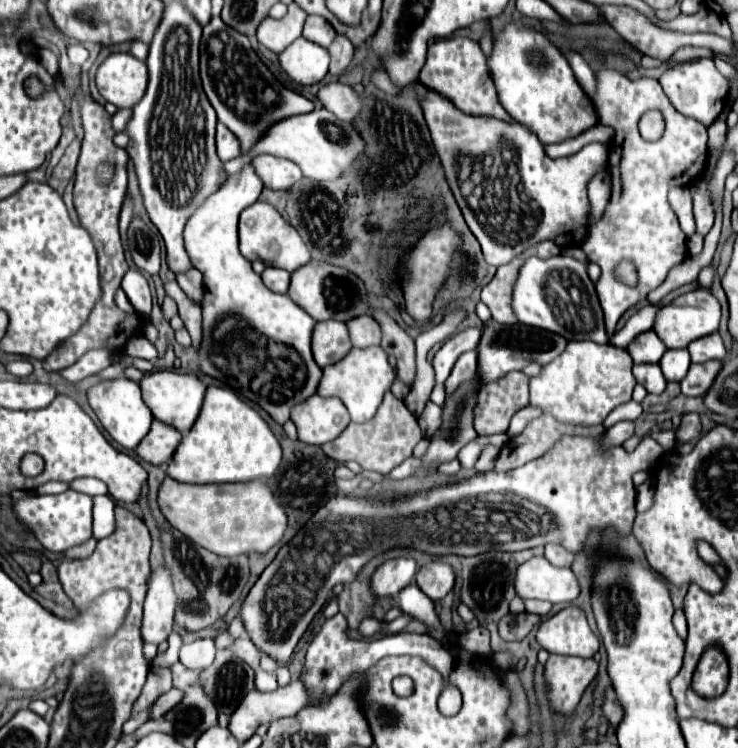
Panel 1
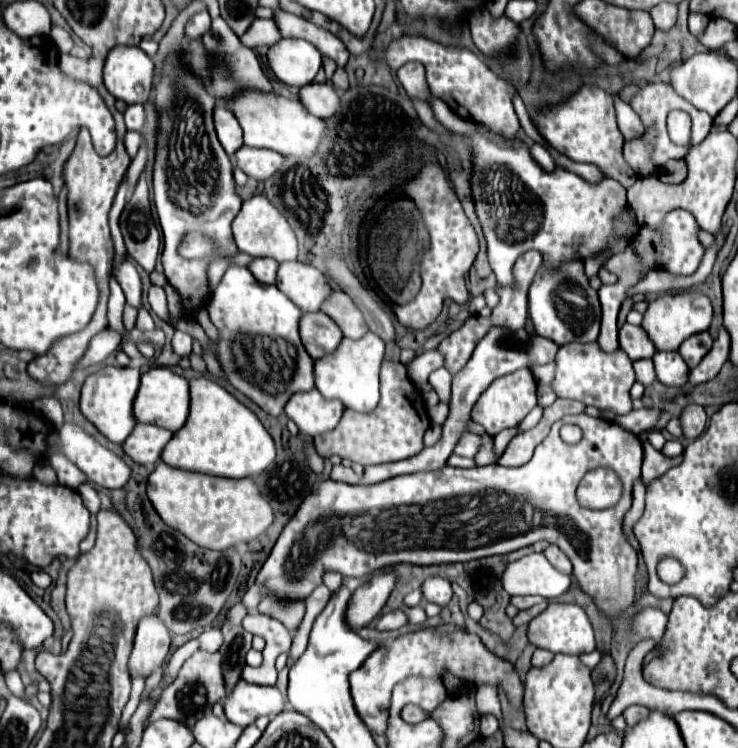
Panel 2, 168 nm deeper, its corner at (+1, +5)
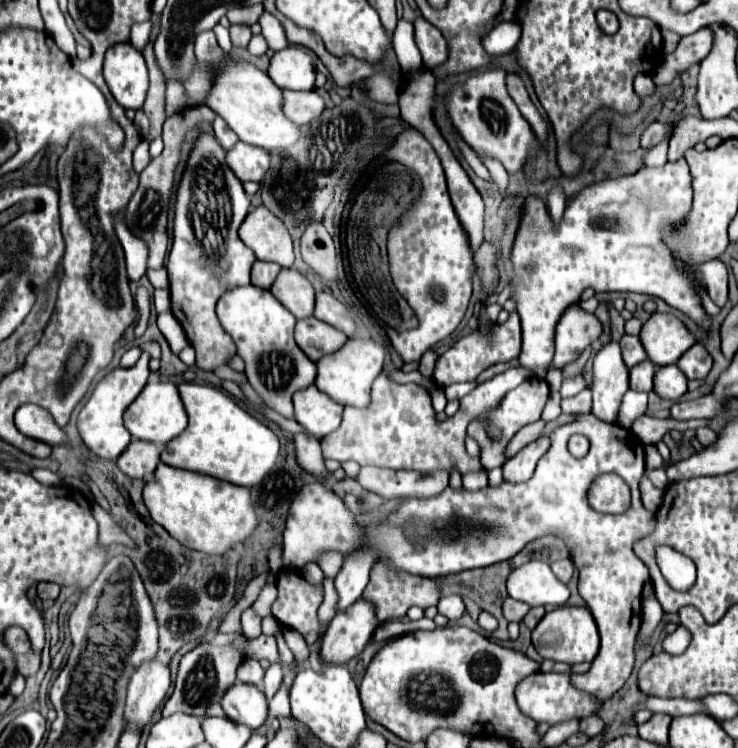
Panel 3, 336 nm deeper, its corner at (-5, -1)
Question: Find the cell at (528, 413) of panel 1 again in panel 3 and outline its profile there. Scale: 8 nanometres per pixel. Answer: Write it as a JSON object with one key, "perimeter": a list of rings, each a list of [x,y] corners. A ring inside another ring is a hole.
{"perimeter":[[[577,374],[577,376],[573,376],[573,378],[565,378],[565,380],[563,380],[563,386],[561,386],[561,396],[563,396],[563,398],[575,396],[575,394],[579,394],[585,386],[587,386],[587,384],[585,384],[585,380],[583,380],[581,374]]]}

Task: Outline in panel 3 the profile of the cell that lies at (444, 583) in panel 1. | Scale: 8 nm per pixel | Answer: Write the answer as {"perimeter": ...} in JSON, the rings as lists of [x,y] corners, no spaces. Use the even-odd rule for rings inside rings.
{"perimeter":[[[443,596],[437,604],[439,614],[447,616],[449,620],[459,620],[465,612],[465,604],[461,600],[461,596]]]}

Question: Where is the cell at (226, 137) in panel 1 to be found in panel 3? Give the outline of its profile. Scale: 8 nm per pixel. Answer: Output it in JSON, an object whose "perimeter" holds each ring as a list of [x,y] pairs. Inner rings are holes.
{"perimeter":[[[215,118],[215,122],[213,122],[213,130],[215,130],[215,138],[219,140],[219,144],[225,148],[225,150],[231,150],[233,146],[235,146],[235,142],[239,140],[237,136],[235,136],[235,132],[225,124],[225,120],[223,118]]]}

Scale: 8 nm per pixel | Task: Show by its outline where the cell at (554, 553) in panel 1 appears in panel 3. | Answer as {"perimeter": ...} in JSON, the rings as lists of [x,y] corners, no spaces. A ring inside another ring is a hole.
{"perimeter":[[[557,560],[557,562],[551,562],[551,570],[555,572],[555,576],[559,578],[559,580],[563,580],[565,584],[571,580],[571,576],[573,576],[573,564],[571,564],[571,560]]]}

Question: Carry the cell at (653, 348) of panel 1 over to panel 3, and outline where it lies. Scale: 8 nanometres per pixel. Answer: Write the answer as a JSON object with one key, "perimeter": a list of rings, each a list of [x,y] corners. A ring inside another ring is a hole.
{"perimeter":[[[625,334],[625,336],[619,340],[619,346],[621,346],[623,362],[627,364],[627,368],[633,368],[635,364],[647,360],[647,354],[645,354],[645,350],[643,350],[643,344],[641,344],[639,336],[629,336],[629,334]]]}

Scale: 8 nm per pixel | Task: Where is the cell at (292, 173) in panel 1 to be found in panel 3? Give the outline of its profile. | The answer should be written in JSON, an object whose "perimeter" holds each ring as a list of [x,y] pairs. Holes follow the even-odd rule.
{"perimeter":[[[237,142],[235,148],[225,154],[225,160],[241,182],[261,182],[269,168],[269,154],[263,148],[255,148],[243,142]]]}

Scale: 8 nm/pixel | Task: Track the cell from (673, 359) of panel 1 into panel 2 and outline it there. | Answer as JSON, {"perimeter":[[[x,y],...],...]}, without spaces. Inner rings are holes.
{"perimeter":[[[657,352],[653,356],[657,380],[665,386],[683,386],[689,376],[689,368],[679,352]]]}

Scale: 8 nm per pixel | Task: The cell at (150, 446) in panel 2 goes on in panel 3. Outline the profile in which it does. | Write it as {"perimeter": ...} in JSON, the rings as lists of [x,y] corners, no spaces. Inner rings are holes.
{"perimeter":[[[133,440],[127,450],[117,458],[117,466],[119,470],[129,476],[129,478],[151,478],[151,474],[155,472],[159,460],[159,446],[151,444],[151,442],[141,442],[141,440]]]}

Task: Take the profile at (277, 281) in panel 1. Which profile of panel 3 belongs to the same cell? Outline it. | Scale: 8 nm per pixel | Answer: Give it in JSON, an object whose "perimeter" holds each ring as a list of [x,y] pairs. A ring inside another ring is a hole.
{"perimeter":[[[257,260],[251,268],[251,284],[259,286],[259,288],[271,288],[271,284],[275,282],[279,270],[281,270],[279,264]]]}

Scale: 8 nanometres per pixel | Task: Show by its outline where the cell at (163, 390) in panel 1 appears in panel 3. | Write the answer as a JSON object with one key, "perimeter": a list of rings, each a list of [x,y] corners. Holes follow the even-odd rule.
{"perimeter":[[[149,382],[139,394],[139,400],[135,400],[135,404],[123,414],[123,424],[127,424],[127,430],[135,440],[153,442],[157,446],[165,446],[169,440],[177,438],[187,428],[187,412],[177,386],[173,382]]]}

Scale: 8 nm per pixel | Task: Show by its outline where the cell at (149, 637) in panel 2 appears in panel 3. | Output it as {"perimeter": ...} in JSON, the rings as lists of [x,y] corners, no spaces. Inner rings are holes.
{"perimeter":[[[157,660],[137,668],[129,680],[125,702],[125,726],[137,726],[139,732],[151,724],[157,706],[169,690],[169,668]]]}

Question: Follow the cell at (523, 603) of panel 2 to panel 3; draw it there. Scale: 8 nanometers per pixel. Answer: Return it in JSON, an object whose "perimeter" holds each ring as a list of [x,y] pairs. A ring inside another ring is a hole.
{"perimeter":[[[509,596],[503,600],[503,616],[505,616],[507,622],[521,622],[523,616],[529,612],[529,608],[531,608],[529,604],[517,602],[517,600],[509,598]]]}

